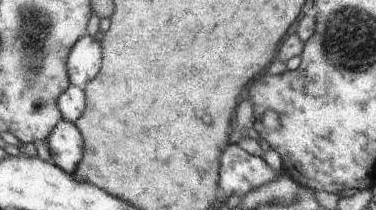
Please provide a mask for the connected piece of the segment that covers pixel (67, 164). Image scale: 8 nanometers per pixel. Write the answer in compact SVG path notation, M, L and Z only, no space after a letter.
M63 119L52 129L47 141L54 165L72 176L82 159L84 145L82 134L76 124Z

